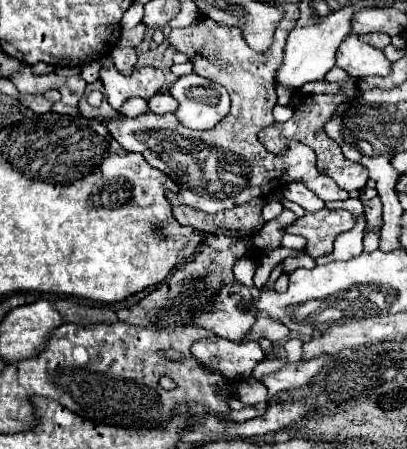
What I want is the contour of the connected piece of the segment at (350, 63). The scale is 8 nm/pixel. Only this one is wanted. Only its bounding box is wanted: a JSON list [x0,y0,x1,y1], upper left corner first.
[336,33,390,79]

